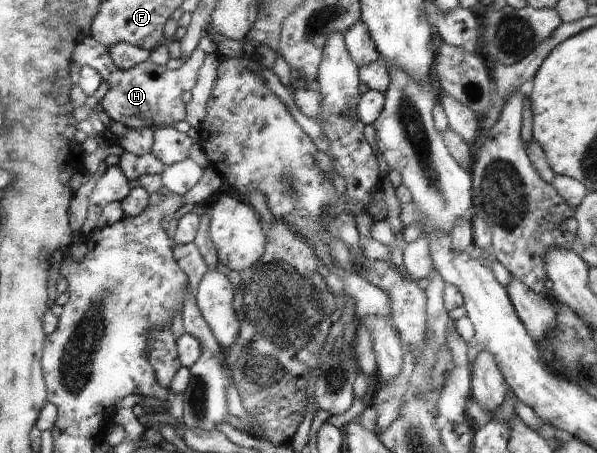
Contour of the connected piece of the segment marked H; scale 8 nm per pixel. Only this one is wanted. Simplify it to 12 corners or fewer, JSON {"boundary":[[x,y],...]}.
{"boundary":[[82,36],[73,62],[109,83],[102,105],[129,129],[186,118],[183,92],[206,54],[179,70],[150,60],[124,70]]}

